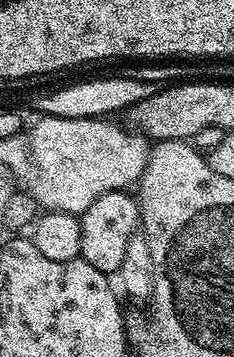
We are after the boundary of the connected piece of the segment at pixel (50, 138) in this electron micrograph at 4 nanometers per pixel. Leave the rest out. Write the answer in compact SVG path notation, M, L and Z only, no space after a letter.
M42 115L38 120L39 123L28 132L32 182L34 181L32 194L39 208L46 211L63 211L80 217L88 209L88 205L96 201L96 197L133 188L148 165L151 140L137 130L109 123L112 122L109 118L69 119Z

